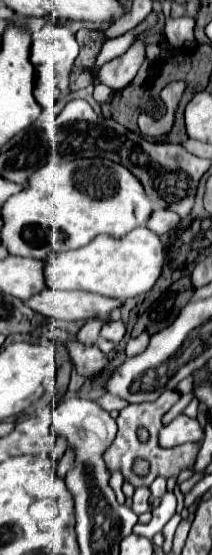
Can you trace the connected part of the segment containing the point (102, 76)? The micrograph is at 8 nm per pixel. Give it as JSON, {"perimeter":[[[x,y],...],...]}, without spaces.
{"perimeter":[[[135,38],[131,48],[123,56],[105,62],[99,70],[95,70],[95,68],[75,68],[75,72],[95,74],[95,78],[101,84],[109,86],[111,90],[121,90],[135,78],[143,60],[145,60],[145,44],[139,38]]]}

